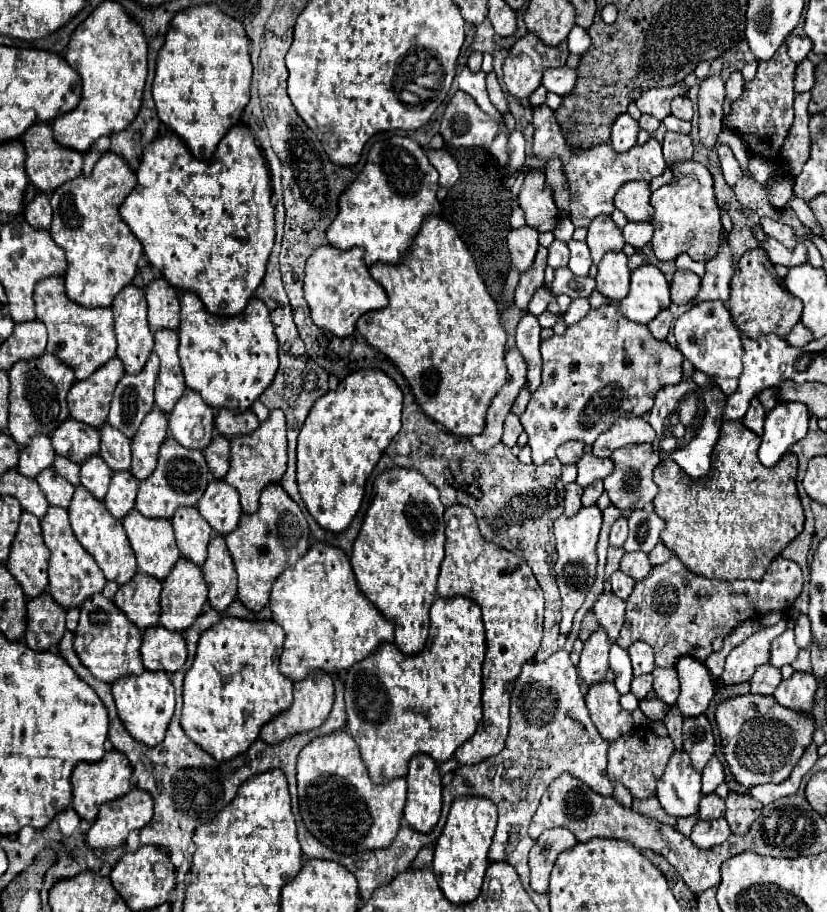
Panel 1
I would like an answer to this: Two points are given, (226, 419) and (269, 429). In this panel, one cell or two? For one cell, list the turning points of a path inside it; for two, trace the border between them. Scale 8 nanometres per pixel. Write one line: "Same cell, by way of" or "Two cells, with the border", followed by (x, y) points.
Two cells, with the border (230, 438), (233, 438), (237, 435), (246, 435), (247, 433), (252, 433), (255, 429), (257, 429), (260, 423)

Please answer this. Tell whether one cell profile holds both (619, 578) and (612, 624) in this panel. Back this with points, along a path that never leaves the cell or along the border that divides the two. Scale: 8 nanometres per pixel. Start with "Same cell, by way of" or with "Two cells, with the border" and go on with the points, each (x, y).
Two cells, with the border (608, 589), (612, 590), (612, 592), (615, 593), (617, 597), (620, 597), (624, 602), (626, 602)

